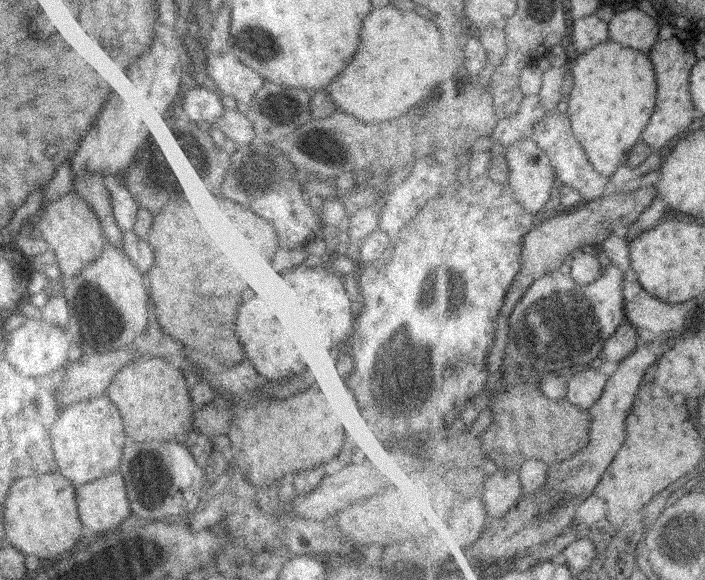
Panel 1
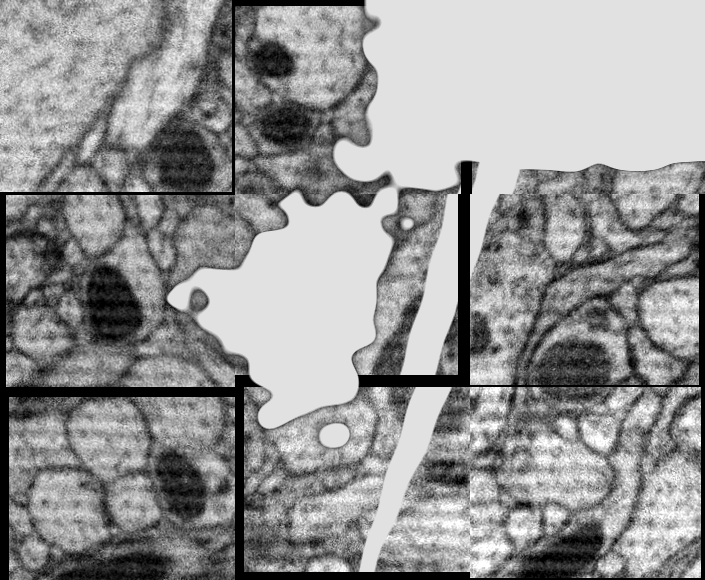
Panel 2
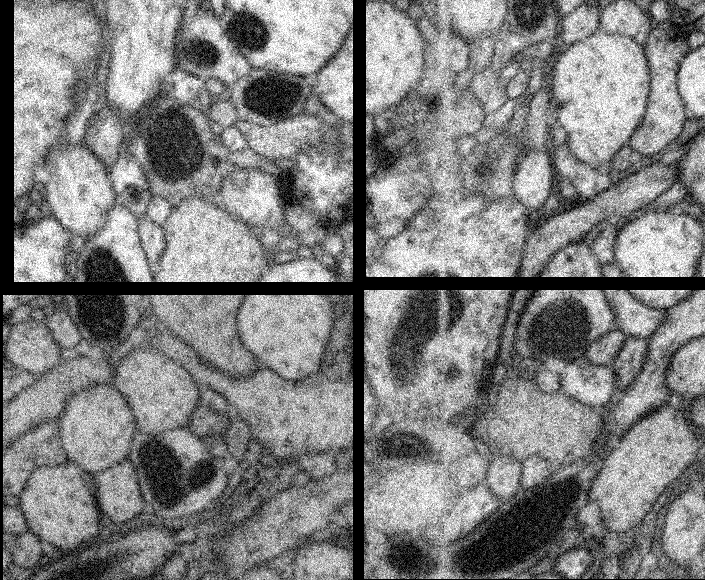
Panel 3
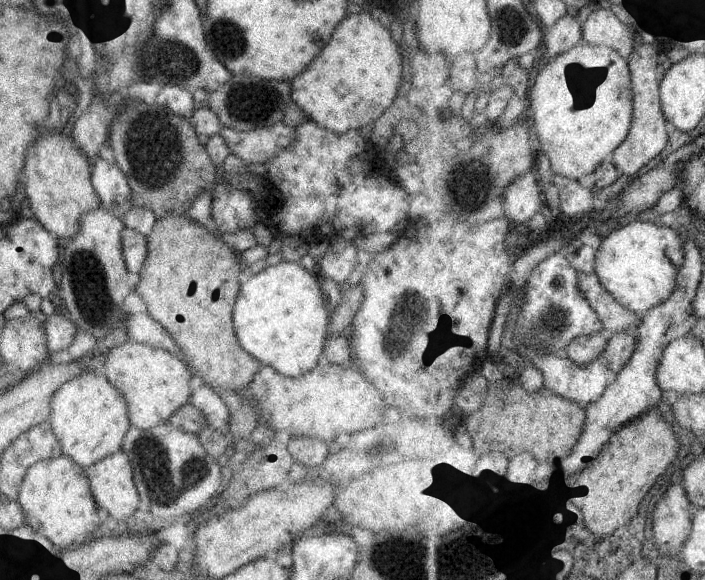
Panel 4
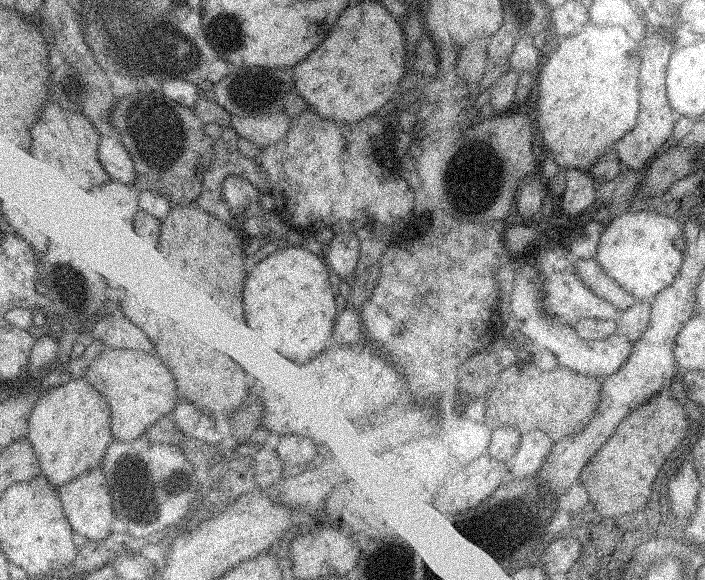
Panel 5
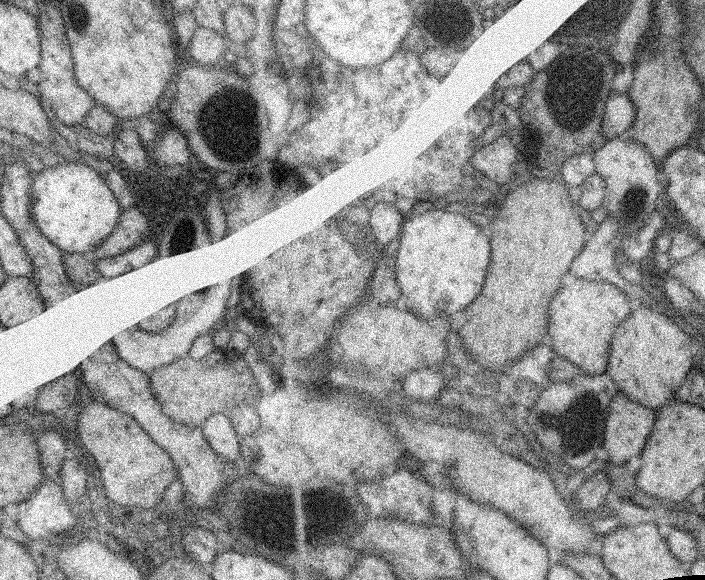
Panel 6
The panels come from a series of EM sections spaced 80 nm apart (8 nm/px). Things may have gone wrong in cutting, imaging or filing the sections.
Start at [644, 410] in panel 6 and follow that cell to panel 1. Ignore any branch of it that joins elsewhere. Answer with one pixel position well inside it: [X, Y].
[102, 504]

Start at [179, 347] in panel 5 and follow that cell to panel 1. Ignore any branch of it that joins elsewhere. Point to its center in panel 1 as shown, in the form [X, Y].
[200, 264]

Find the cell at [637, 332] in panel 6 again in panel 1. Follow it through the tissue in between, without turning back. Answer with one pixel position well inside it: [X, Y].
[87, 438]

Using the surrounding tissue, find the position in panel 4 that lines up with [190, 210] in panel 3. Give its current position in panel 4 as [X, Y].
[177, 219]

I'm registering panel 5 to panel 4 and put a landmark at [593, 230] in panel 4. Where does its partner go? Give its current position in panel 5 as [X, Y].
[600, 222]

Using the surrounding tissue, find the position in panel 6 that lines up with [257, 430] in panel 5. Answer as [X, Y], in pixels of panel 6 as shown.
[457, 370]

